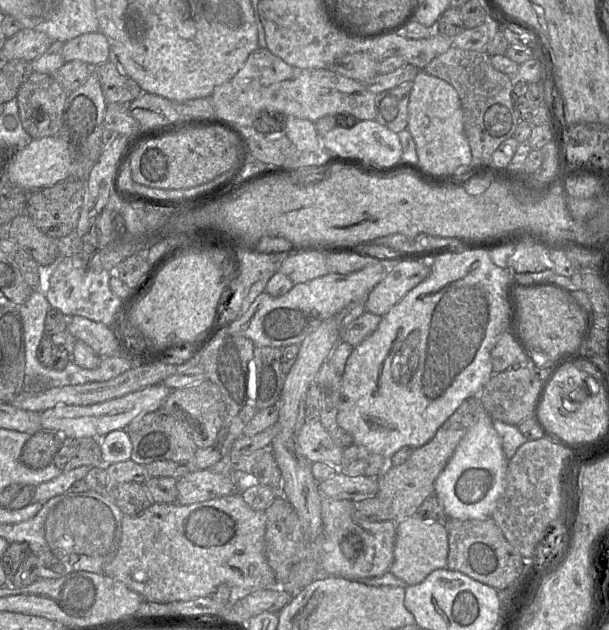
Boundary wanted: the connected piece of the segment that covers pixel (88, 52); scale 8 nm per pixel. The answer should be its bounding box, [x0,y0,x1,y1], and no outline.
[62,31,110,67]

